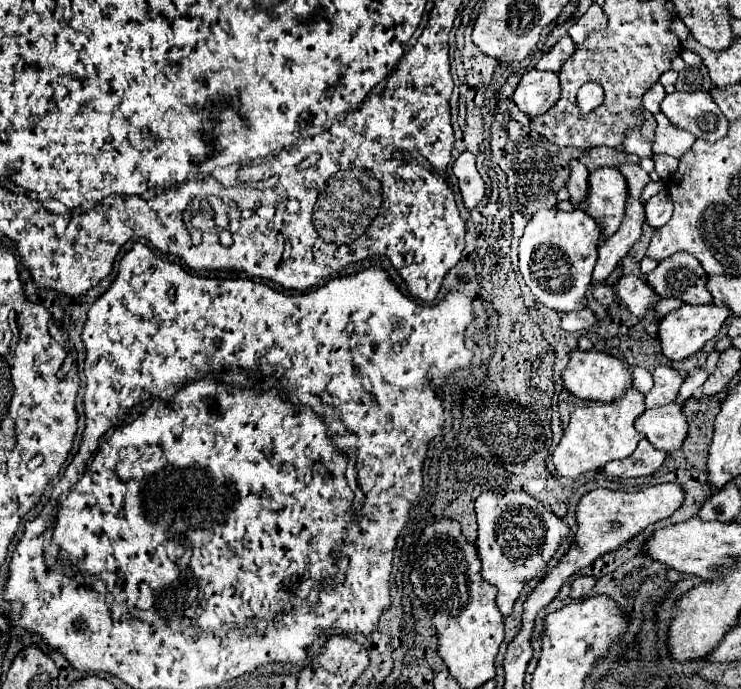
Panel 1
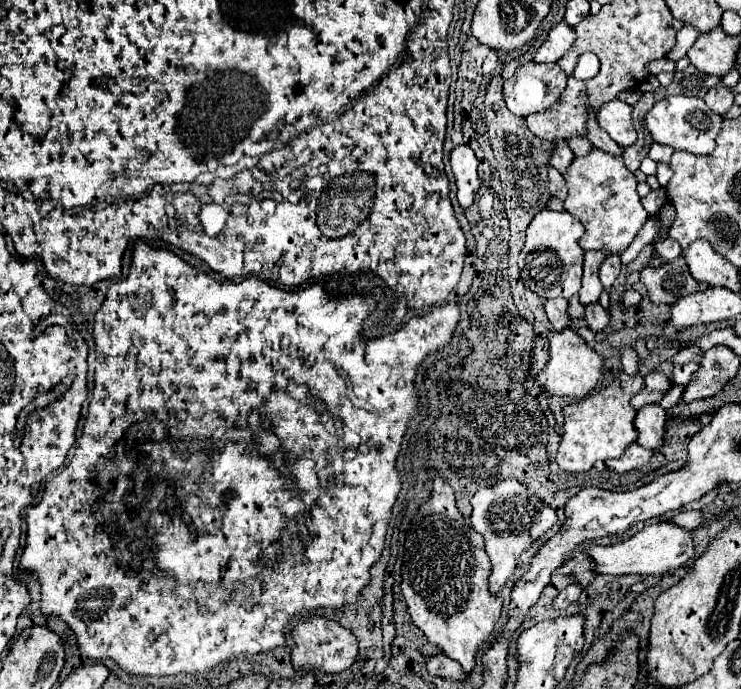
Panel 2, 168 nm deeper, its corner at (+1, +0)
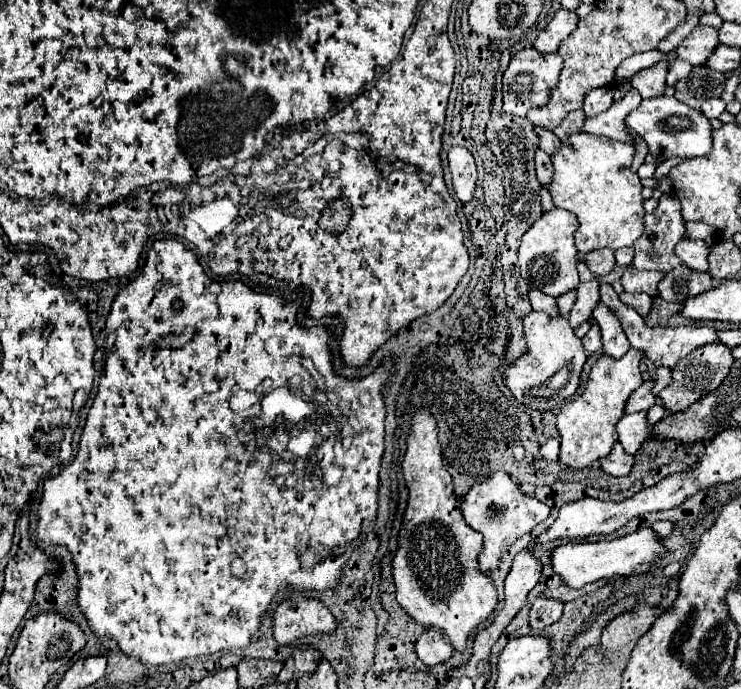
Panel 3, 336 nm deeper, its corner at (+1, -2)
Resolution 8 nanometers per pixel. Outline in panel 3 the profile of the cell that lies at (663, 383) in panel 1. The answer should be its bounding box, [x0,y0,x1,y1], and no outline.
[625,381,655,413]

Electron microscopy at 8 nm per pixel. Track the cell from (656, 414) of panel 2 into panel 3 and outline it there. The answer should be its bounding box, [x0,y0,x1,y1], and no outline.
[617,413,651,455]

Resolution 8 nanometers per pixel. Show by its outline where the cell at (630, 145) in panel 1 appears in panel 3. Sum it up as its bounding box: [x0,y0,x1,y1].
[583,89,641,141]

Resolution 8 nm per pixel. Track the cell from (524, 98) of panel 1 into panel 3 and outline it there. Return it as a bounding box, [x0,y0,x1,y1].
[503,47,563,117]

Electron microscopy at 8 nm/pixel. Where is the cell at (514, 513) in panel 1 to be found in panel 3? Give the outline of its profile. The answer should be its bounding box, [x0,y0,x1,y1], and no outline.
[461,471,549,573]

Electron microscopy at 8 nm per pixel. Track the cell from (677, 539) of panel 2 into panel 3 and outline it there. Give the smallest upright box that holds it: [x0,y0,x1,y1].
[549,529,665,589]

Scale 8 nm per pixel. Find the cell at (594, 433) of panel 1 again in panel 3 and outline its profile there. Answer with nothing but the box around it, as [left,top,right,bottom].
[557,349,643,469]

